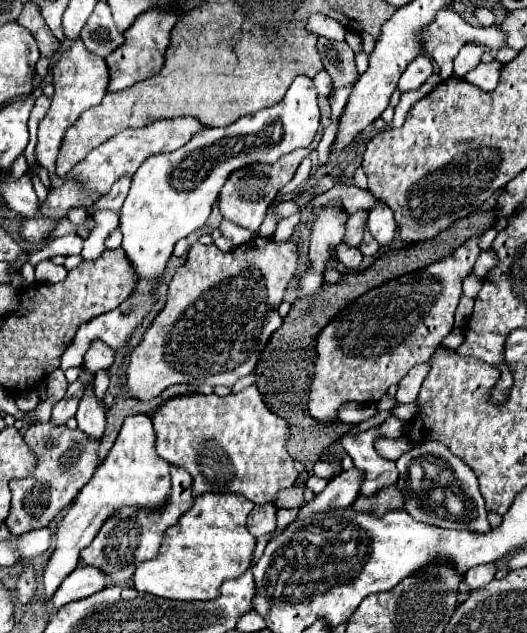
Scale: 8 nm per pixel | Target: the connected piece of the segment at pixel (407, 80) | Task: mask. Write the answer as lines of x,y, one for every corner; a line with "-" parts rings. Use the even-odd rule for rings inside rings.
419,53
419,55
409,63
409,67
405,69
405,73
401,75
399,91
415,91
415,89
419,89
419,87
429,79
431,73
433,73
431,59
427,57
427,53

